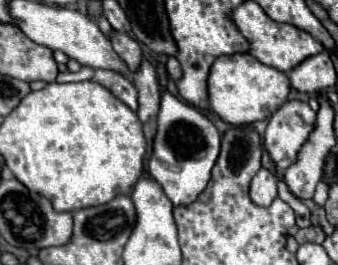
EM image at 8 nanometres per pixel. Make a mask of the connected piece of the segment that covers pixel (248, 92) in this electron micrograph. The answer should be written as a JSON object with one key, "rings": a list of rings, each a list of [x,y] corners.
{"rings":[[[232,54],[216,58],[208,76],[208,102],[230,126],[246,126],[268,118],[278,110],[290,92],[290,80],[284,72],[258,62],[252,54]]]}

